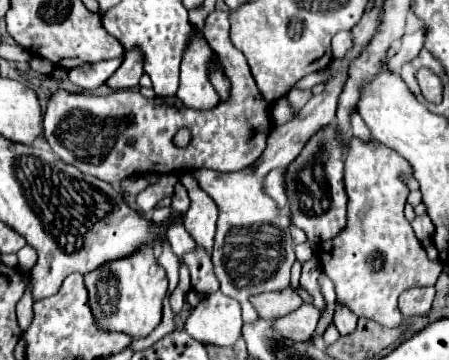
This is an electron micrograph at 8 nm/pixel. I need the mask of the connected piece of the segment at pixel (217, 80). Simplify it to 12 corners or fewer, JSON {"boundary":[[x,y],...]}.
{"boundary":[[216,53],[208,61],[208,79],[220,101],[230,99],[230,81]]}

